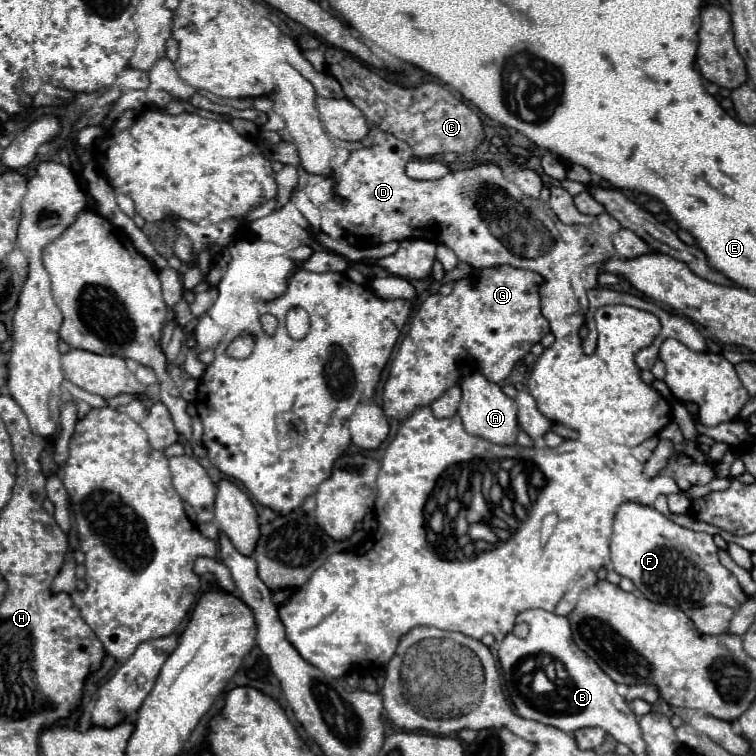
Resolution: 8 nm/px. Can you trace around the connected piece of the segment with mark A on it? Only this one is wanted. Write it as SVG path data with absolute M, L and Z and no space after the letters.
M463 370L459 386L461 386L463 396L461 396L457 414L463 420L465 430L473 436L481 436L481 438L495 442L495 444L513 444L515 438L517 438L517 432L519 432L515 402L509 396L505 396L497 384L489 382L479 372Z

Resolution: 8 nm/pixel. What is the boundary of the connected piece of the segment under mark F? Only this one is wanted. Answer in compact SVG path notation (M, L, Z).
M635 502L621 504L615 514L611 536L613 570L629 578L647 600L677 606L681 610L711 604L721 604L735 610L743 602L747 602L749 596L739 586L737 578L723 564L707 564L703 558L699 558L681 542L681 532L683 528L679 524L675 524L655 508Z

